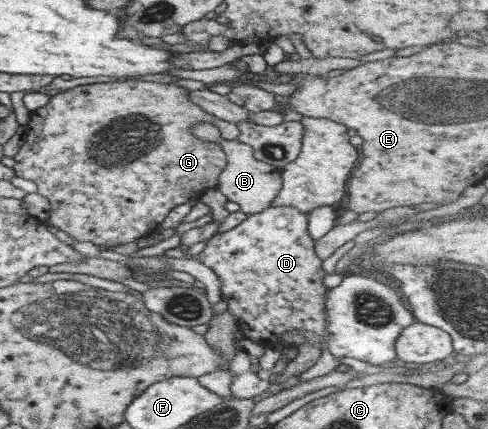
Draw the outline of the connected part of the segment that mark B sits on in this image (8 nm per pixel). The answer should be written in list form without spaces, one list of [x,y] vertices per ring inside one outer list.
[[[237,140],[220,143],[222,152],[225,154],[225,166],[217,177],[215,190],[218,191],[222,200],[233,201],[239,205],[239,211],[245,215],[252,215],[267,209],[270,201],[276,197],[281,187],[281,172],[274,166],[257,161],[253,157],[250,145]]]

